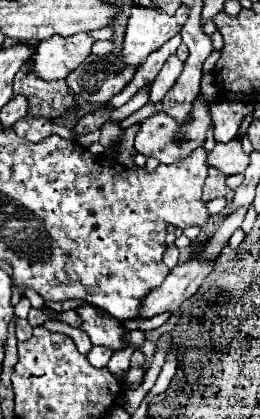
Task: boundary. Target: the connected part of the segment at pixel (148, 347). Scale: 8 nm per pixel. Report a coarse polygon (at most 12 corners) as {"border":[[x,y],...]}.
{"border":[[145,339],[141,347],[133,345],[135,349],[145,355],[143,369],[151,367],[153,355],[157,345]]}

